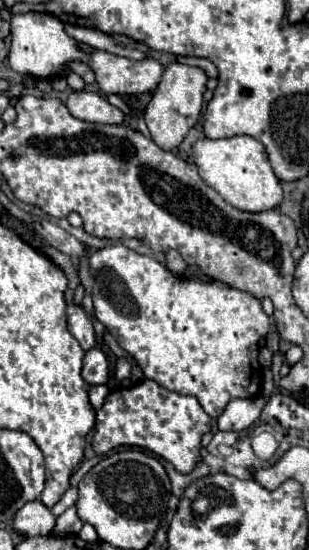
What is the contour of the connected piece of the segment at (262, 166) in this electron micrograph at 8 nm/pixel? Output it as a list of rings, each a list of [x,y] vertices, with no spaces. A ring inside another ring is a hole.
[[[235,135],[225,139],[201,137],[193,143],[193,161],[201,179],[213,187],[227,203],[243,211],[267,211],[277,209],[283,201],[283,189],[275,177],[267,159],[263,143],[247,135]]]

